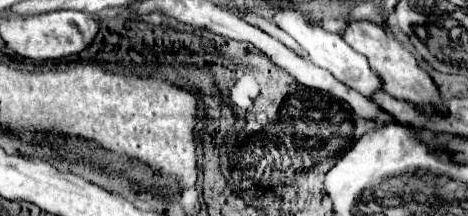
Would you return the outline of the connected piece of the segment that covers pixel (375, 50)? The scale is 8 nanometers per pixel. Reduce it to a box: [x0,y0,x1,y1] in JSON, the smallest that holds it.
[342,21,446,113]

